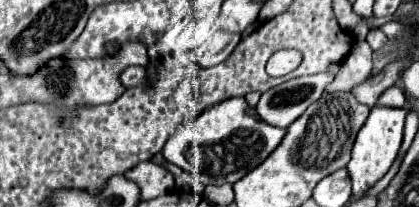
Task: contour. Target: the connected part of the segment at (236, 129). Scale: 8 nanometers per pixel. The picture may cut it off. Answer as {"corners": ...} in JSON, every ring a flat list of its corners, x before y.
{"corners":[[227,98,227,102,211,106,195,120,181,122,173,138,165,142,163,156,191,174,207,174,209,184,235,184,257,168,281,144,285,134,285,128,269,126,267,122,249,114,249,104,245,98]]}

